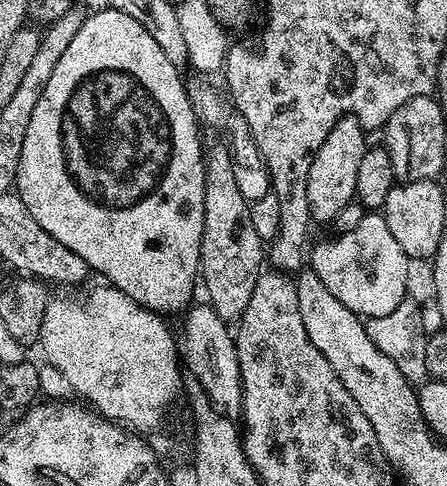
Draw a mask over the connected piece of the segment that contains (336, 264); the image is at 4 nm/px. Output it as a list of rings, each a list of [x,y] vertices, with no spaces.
[[[364,213],[362,215],[364,216],[349,231],[342,232],[337,239],[328,239],[325,243],[318,244],[313,251],[311,248],[310,270],[318,273],[318,277],[322,277],[322,285],[326,285],[326,289],[330,289],[330,293],[334,293],[334,297],[338,297],[342,305],[346,305],[346,309],[350,309],[365,320],[370,320],[374,317],[386,317],[386,313],[394,313],[394,309],[398,309],[400,302],[409,294],[410,260],[402,249],[402,245],[394,241],[394,233],[390,233],[390,225],[386,225],[383,214]]]

